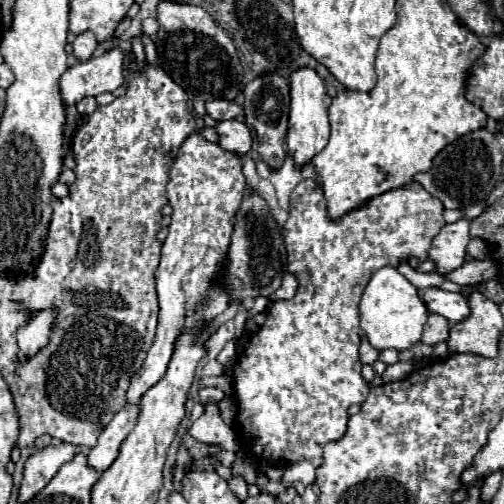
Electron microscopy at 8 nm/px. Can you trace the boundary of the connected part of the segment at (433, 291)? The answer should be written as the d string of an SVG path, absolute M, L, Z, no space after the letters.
M429 287L423 289L419 295L431 313L443 315L449 323L459 323L469 317L467 299L461 293L449 293L437 287Z

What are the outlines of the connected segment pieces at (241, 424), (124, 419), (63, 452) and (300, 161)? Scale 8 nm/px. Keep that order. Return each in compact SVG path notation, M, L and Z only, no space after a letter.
M305 179L293 189L291 213L283 225L283 237L289 261L287 271L297 277L299 289L291 301L275 301L271 305L267 321L249 339L233 371L233 393L239 407L235 429L241 439L251 439L247 447L257 459L289 465L305 459L317 467L323 465L323 447L341 439L347 431L347 409L355 403L363 403L369 393L369 385L361 377L359 361L361 329L357 305L361 293L371 275L381 267L399 267L411 257L427 261L431 241L445 225L443 211L439 199L423 191L419 183L411 183L371 199L363 209L351 211L341 221L333 223L327 219L323 193L315 187L313 179Z
M125 405L123 411L119 411L111 423L103 429L103 433L97 439L97 445L87 451L87 465L99 473L107 471L111 463L119 455L119 447L123 439L129 435L129 431L135 427L139 413L139 405Z
M53 443L41 451L35 451L27 463L25 463L25 473L23 473L23 483L19 489L19 503L29 501L35 497L65 465L71 461L81 449L71 443Z
M301 67L299 71L291 71L289 75L291 85L291 105L289 105L289 131L287 131L287 151L295 159L295 165L301 167L309 163L329 141L329 119L327 107L331 103L325 83L319 73L311 67Z

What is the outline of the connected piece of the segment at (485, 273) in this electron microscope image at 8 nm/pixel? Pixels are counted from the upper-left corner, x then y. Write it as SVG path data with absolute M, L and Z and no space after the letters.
M485 259L485 261L469 261L465 263L463 267L447 273L445 277L451 279L453 283L459 283L459 285L479 285L479 283L485 283L489 279L495 279L499 275L499 265L493 263L491 259Z

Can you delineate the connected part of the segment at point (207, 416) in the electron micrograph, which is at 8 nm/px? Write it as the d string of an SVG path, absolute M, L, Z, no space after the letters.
M205 405L205 413L191 425L189 435L199 443L219 445L223 451L237 451L237 439L233 429L219 417L217 405Z

